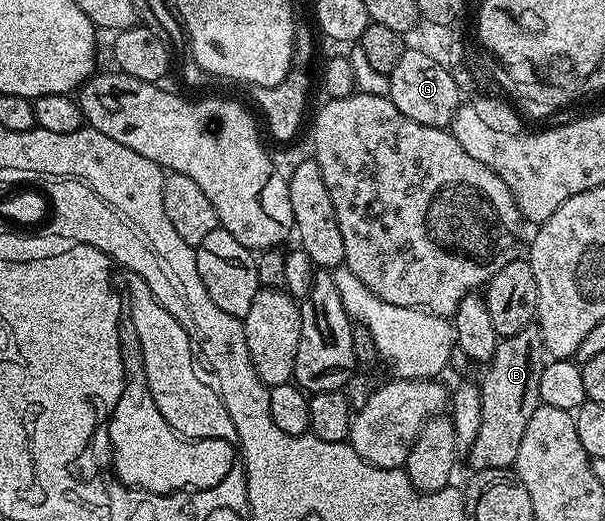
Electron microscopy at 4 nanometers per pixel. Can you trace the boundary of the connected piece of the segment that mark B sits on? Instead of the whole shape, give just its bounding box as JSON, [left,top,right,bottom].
[468,323,544,472]

